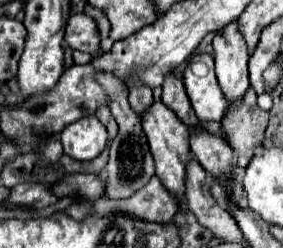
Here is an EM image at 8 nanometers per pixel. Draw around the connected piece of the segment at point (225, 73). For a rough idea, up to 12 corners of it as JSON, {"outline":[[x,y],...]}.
{"outline":[[235,21],[217,31],[213,59],[227,101],[249,87],[249,49]]}

